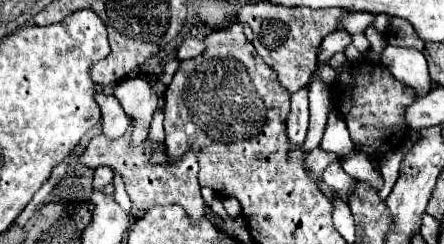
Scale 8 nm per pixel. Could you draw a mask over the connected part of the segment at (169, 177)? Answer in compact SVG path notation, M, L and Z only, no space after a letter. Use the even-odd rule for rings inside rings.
M131 118L131 126L127 128L127 132L125 132L121 138L115 138L115 140L107 140L105 134L93 136L91 142L85 146L83 154L79 156L79 162L81 162L83 166L87 166L89 170L97 170L99 166L109 166L113 172L117 172L117 174L123 178L125 190L127 190L127 194L129 194L129 198L131 198L131 202L133 202L133 206L135 206L137 210L149 210L149 208L153 208L153 206L157 206L157 204L161 204L161 206L179 204L179 206L189 214L191 222L201 222L201 218L205 216L207 202L203 200L203 196L201 196L201 192L199 192L199 182L197 182L197 156L193 154L193 150L187 150L187 154L183 154L181 158L169 158L169 156L167 156L167 146L165 146L165 144L153 144L149 138L145 138L139 146L131 146L133 126L135 126L135 122L133 122L133 118ZM145 148L151 148L151 150L159 148L159 150L167 156L167 166L149 160L149 158L145 156Z

